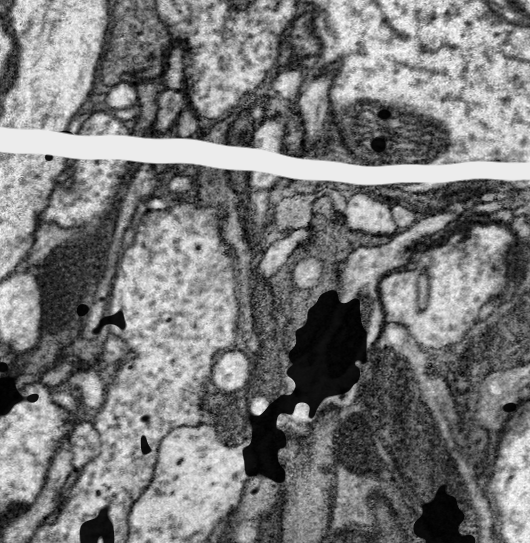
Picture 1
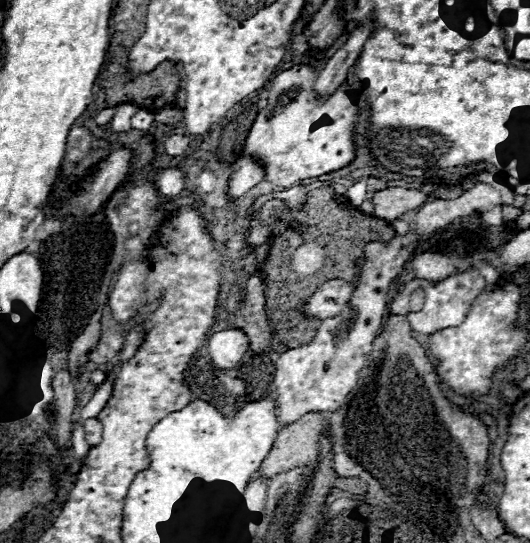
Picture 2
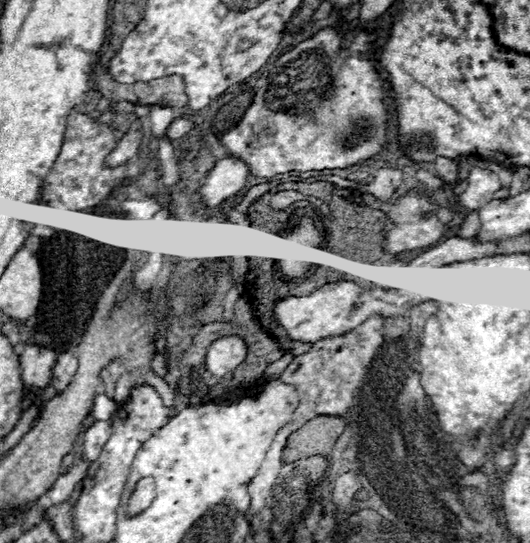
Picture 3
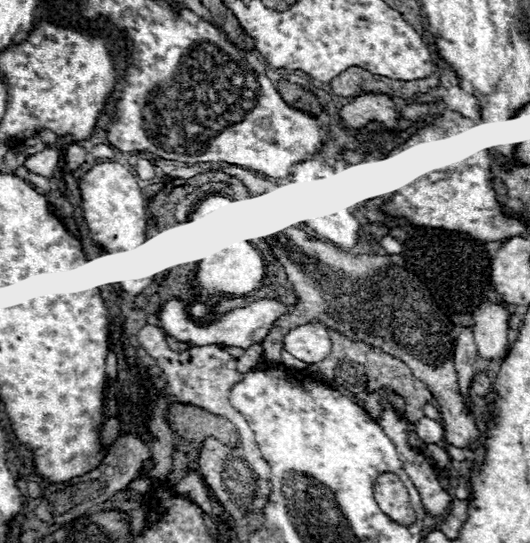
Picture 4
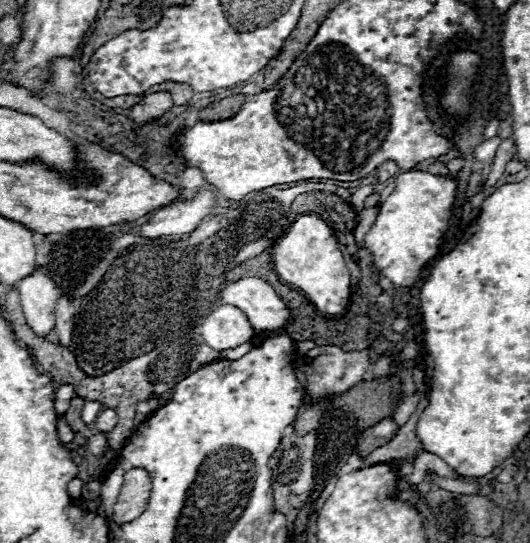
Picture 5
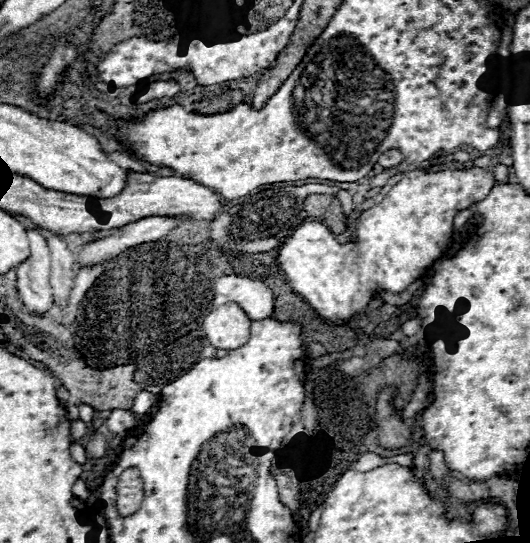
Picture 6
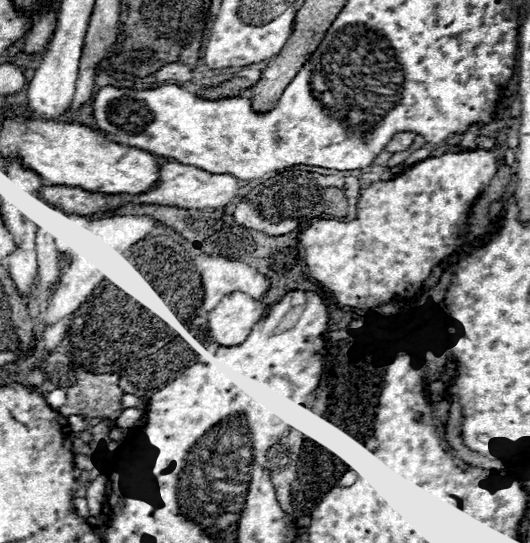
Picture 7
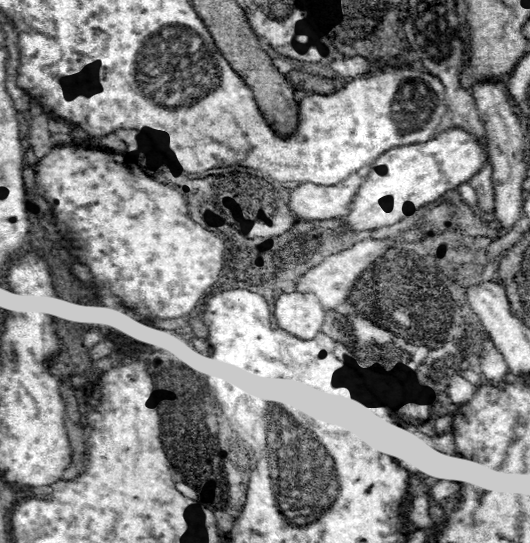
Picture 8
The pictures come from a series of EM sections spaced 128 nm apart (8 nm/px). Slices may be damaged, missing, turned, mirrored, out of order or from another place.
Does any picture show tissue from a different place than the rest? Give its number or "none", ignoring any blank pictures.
none

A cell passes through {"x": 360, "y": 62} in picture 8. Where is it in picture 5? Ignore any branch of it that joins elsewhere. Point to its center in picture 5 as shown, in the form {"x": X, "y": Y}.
{"x": 151, "y": 109}

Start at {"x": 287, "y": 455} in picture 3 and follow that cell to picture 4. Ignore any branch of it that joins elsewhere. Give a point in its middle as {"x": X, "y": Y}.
{"x": 198, "y": 424}

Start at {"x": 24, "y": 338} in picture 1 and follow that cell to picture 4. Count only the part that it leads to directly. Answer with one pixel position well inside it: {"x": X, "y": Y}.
{"x": 512, "y": 280}

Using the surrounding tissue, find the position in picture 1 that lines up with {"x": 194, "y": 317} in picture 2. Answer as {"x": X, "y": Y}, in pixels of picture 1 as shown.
{"x": 193, "y": 332}

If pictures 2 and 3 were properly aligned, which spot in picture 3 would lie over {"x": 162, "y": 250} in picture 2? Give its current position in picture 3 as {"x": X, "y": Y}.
{"x": 160, "y": 266}

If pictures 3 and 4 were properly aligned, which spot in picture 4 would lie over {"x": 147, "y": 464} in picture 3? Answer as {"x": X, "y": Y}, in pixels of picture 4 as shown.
{"x": 382, "y": 457}

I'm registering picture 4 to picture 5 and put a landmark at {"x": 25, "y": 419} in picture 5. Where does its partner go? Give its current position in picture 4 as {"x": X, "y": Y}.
{"x": 506, "y": 427}

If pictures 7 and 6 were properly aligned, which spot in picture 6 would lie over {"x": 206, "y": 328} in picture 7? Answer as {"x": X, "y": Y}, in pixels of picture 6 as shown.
{"x": 205, "y": 330}

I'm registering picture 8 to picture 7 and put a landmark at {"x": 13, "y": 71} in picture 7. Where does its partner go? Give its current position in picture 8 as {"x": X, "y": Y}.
{"x": 524, "y": 69}

